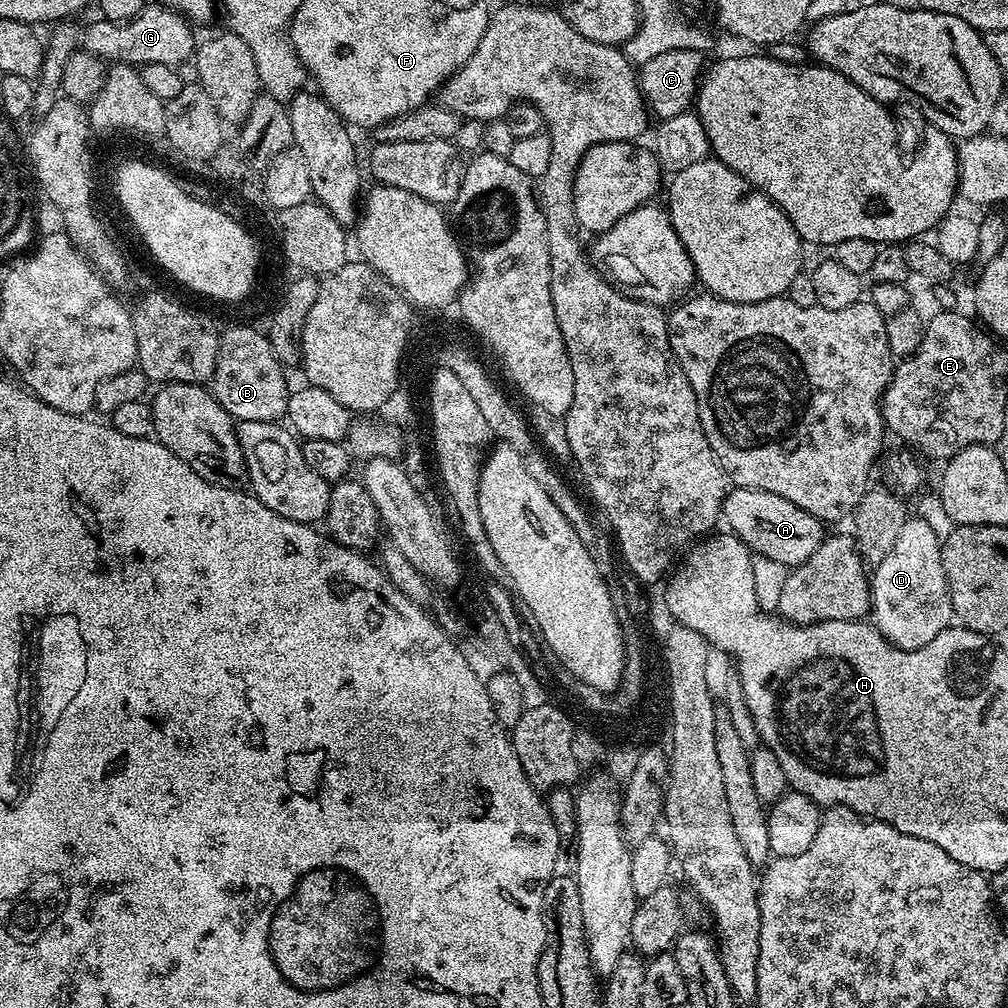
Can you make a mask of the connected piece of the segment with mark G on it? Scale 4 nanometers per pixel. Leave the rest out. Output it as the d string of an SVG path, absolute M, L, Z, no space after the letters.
M149 3L130 21L112 21L97 19L80 32L80 46L83 51L94 54L107 63L142 64L180 66L180 63L193 57L196 49L196 37L191 23L179 12L175 12L163 4Z

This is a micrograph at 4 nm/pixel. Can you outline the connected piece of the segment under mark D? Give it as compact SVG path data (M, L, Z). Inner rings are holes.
M909 518L902 526L902 530L898 530L898 539L891 547L890 554L886 554L886 558L882 558L882 562L878 562L871 569L870 620L896 648L907 652L918 650L926 646L926 642L934 642L934 638L938 638L938 634L942 634L942 630L946 630L953 623L952 599L948 593L948 583L940 561L941 543L934 530L926 526L926 522L922 522L919 518Z

